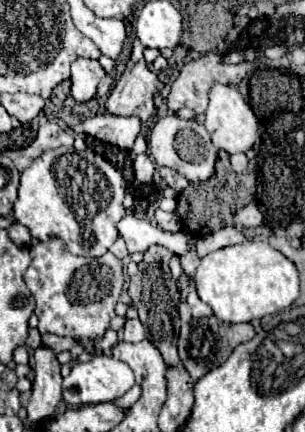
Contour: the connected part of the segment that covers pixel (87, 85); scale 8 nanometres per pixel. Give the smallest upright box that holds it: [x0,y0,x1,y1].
[70,58,104,102]

